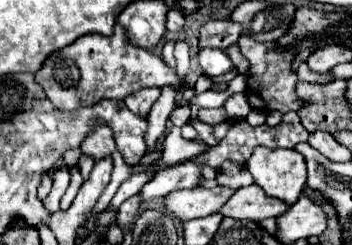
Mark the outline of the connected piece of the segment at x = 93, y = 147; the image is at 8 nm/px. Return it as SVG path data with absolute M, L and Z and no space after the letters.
M95 125L93 131L87 135L87 139L81 143L81 153L91 157L93 161L101 161L109 157L115 151L113 131L107 125Z

